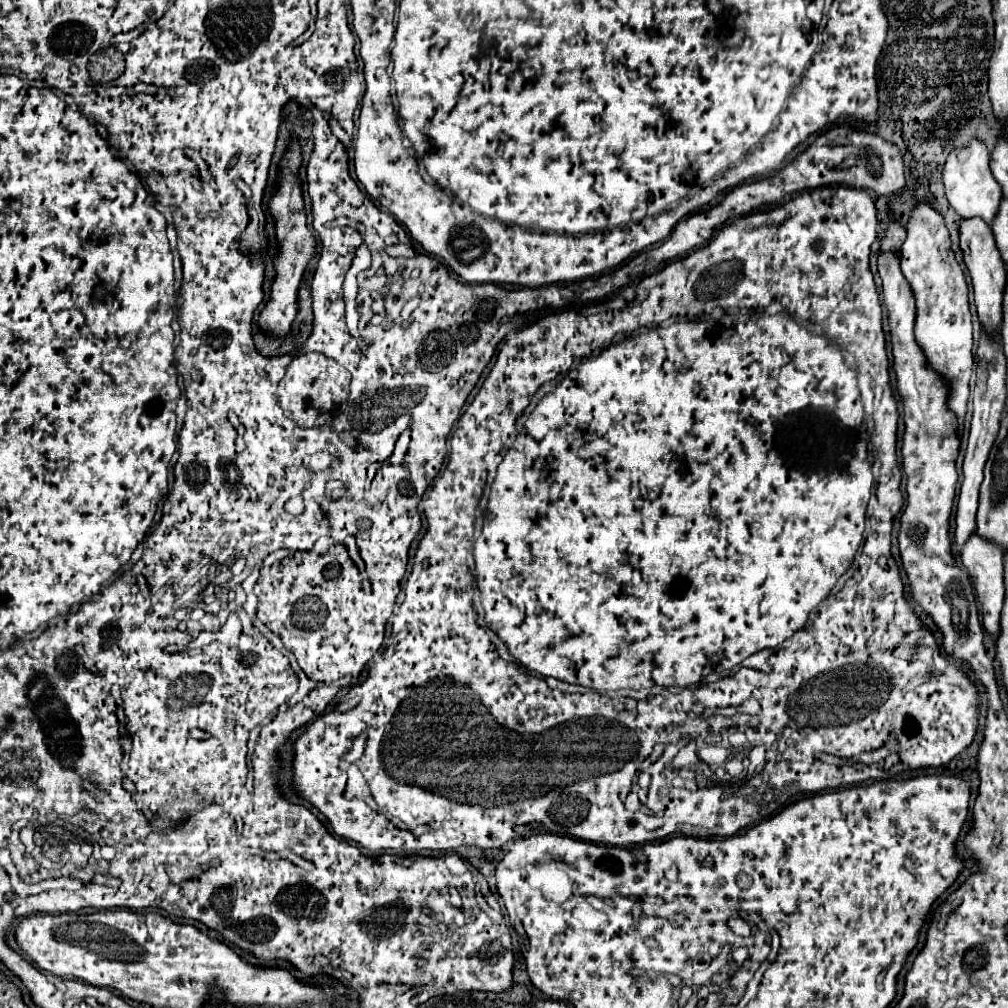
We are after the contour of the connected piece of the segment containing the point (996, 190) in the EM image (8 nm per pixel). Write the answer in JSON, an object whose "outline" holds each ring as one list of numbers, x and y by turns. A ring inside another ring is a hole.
{"outline":[[972,141,968,147,956,149,954,153,950,153,942,175,944,175,946,199,954,207,954,211,962,219,980,217,990,225,994,221,996,213,998,213,998,207,1000,207,1000,201,1002,201,1002,189,996,183,996,179,992,177,988,163,990,163,990,155,988,155,984,143]]}

